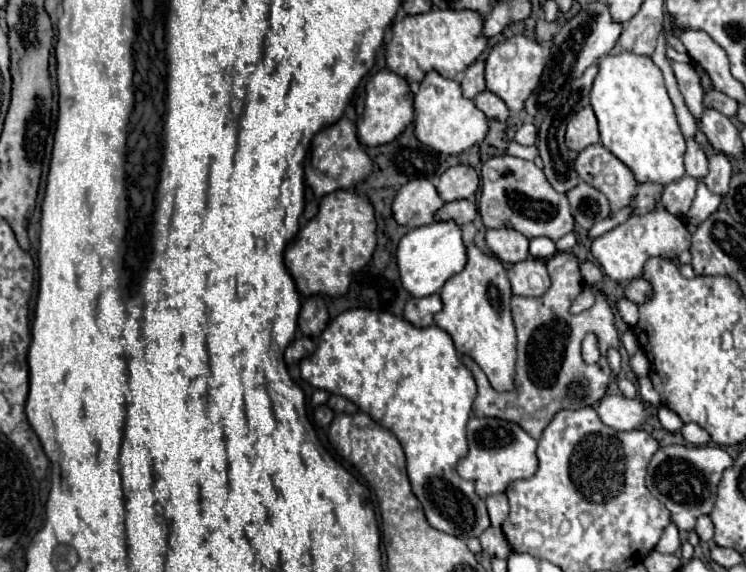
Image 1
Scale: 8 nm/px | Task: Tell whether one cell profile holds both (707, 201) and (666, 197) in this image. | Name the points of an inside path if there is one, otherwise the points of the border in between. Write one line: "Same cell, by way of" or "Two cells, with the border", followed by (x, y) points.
Two cells, with the border (686, 217), (687, 212), (689, 211), (689, 208), (691, 207), (693, 200), (695, 199), (696, 189), (700, 185)

